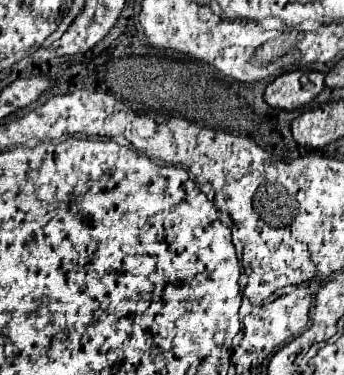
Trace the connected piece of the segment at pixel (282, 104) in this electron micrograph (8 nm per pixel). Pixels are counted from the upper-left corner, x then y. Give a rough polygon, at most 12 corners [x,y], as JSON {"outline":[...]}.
{"outline":[[288,72],[266,88],[280,110],[308,106],[324,90],[320,72]]}

